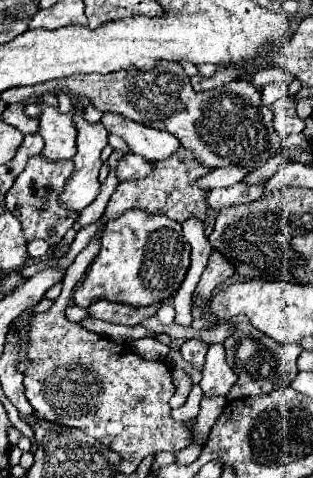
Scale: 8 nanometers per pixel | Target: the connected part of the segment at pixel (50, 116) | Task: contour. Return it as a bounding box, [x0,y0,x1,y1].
[38,103,76,161]

